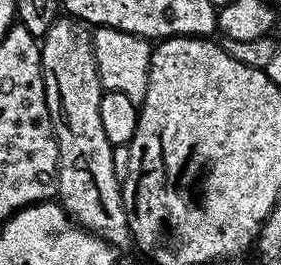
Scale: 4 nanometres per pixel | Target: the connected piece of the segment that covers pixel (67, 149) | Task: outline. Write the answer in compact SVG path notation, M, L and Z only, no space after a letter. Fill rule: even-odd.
M60 16L47 30L41 39L39 55L43 65L43 83L45 84L45 100L49 108L49 116L53 124L53 132L57 140L59 153L59 192L58 201L74 221L84 229L111 243L116 248L123 248L133 238L133 218L129 213L129 202L123 199L121 175L114 171L113 147L109 144L109 136L105 136L105 128L101 128L101 96L105 93L99 82L97 64L93 56L91 43L92 31L78 18Z

